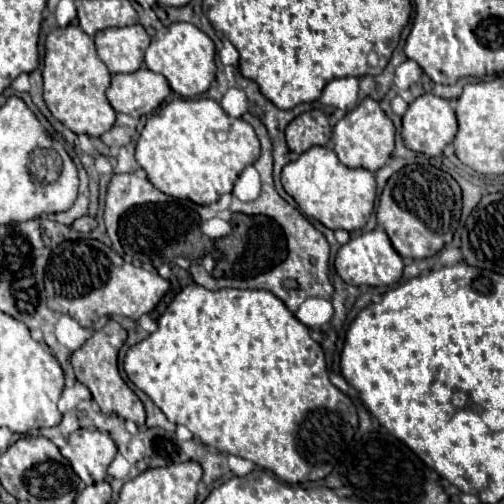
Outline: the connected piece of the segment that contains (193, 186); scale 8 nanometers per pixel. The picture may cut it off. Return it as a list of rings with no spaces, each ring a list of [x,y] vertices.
[[[174,98],[160,106],[148,118],[136,144],[136,160],[160,192],[204,206],[232,192],[238,174],[258,156],[260,142],[254,128],[242,118],[228,116],[212,98]]]

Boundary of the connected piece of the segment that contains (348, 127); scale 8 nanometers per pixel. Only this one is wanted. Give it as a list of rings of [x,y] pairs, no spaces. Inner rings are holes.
[[[364,98],[354,110],[350,110],[342,120],[338,120],[338,124],[332,130],[334,152],[340,158],[340,162],[348,168],[366,168],[370,172],[376,172],[386,164],[394,150],[394,136],[396,128],[392,120],[372,98]]]

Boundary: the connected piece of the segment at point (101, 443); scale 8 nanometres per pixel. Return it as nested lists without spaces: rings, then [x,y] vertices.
[[[80,428],[70,434],[62,454],[70,460],[74,472],[84,484],[96,484],[106,478],[106,470],[118,448],[110,434],[100,430]]]

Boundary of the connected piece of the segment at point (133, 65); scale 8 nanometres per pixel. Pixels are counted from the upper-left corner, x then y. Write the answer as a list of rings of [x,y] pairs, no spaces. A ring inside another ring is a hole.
[[[142,24],[126,28],[106,28],[94,36],[100,60],[112,74],[136,72],[144,62],[144,52],[150,44],[150,36]]]

